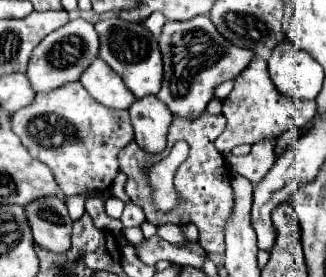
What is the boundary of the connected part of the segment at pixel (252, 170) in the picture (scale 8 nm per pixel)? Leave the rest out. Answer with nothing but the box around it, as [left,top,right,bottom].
[226,137,276,181]

